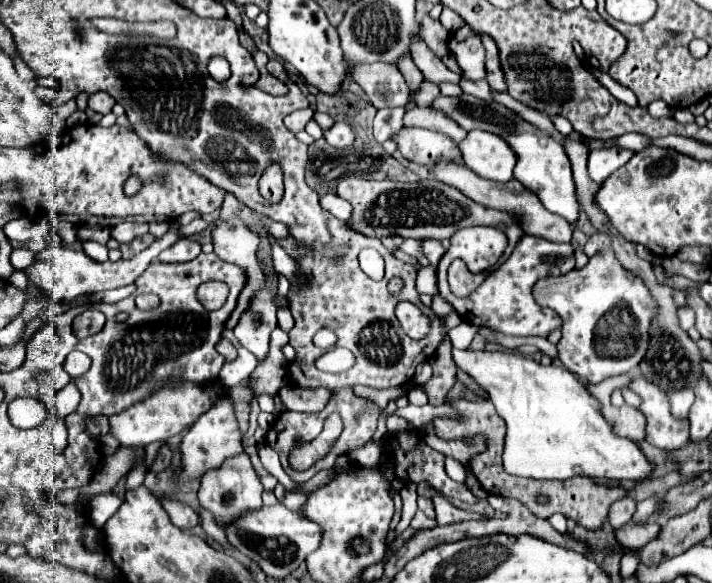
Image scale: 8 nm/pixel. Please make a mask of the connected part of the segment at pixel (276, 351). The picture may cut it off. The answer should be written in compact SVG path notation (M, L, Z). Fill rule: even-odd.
M275 328L271 332L271 352L269 356L253 370L253 392L255 394L271 394L275 396L281 386L285 386L287 378L287 360L281 354L281 346L287 344L287 334L281 328Z

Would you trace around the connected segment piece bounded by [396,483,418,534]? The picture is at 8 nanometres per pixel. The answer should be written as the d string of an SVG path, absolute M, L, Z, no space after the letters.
M406 484L400 491L402 499L402 515L401 520L397 525L396 532L401 534L409 527L412 518L417 511L417 484Z

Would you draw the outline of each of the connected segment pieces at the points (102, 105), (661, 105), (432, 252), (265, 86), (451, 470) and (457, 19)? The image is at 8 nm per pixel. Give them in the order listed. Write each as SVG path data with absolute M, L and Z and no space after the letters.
M95 92L89 96L89 108L99 114L109 114L115 106L115 100L107 92Z
M661 100L651 102L651 104L647 106L647 110L649 110L649 112L651 112L655 118L663 118L663 116L673 114L673 110L671 110L671 108L667 108L667 104L665 104L665 102L661 102Z
M423 240L421 246L423 246L423 254L427 256L427 260L433 266L437 266L437 262L441 260L441 256L445 254L445 248L441 246L441 242L437 242L437 240Z
M258 68L258 70L260 72L260 78L256 86L259 89L272 96L282 96L288 92L287 86L268 73L266 68Z
M445 458L445 470L447 470L447 474L455 480L455 482L465 482L467 480L467 468L461 464L461 462L457 462L457 460L453 460L453 458Z
M443 6L443 12L441 12L441 24L443 24L449 32L453 32L453 30L457 30L459 26L463 26L465 22L463 22L461 16L457 16L457 12L451 12L447 6Z

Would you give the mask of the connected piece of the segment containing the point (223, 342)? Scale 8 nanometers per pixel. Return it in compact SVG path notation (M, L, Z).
M221 338L221 340L219 340L219 344L217 344L217 352L223 354L227 362L231 362L231 360L237 358L237 348L235 348L227 338Z

